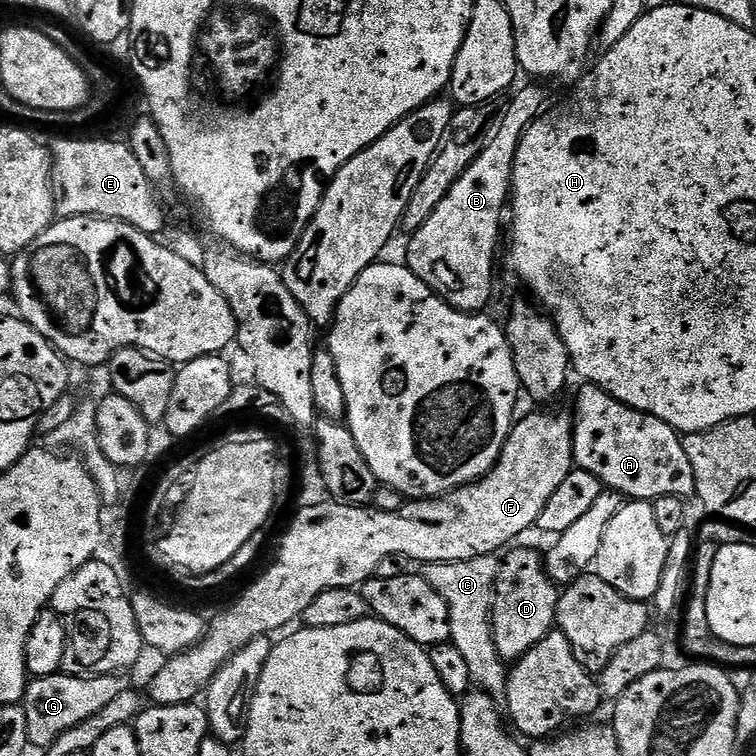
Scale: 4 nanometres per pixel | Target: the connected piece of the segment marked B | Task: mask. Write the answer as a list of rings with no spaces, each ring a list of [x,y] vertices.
[[[528,82],[525,88],[517,87],[511,93],[512,101],[504,108],[498,134],[494,134],[486,150],[482,150],[462,177],[454,182],[430,218],[409,237],[404,258],[406,266],[459,312],[483,313],[487,309],[484,307],[492,300],[492,275],[496,272],[500,219],[503,216],[505,219],[510,204],[514,158],[518,154],[522,134],[526,134],[528,127],[549,103],[547,94],[539,87],[543,88],[539,83]]]

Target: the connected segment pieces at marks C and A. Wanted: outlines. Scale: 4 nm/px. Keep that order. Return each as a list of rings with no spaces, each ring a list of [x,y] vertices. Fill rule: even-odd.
[[[495,555],[459,560],[445,564],[425,564],[422,575],[450,606],[450,624],[452,626],[451,644],[458,646],[462,659],[470,669],[470,678],[477,689],[486,691],[494,698],[505,695],[508,686],[509,669],[506,661],[498,654],[494,646],[492,632],[492,597],[496,591],[496,579],[500,573],[501,561]]]
[[[585,383],[583,387],[576,396],[572,425],[575,467],[594,474],[628,500],[651,502],[663,496],[696,496],[694,466],[686,458],[681,433],[650,414],[618,402],[597,384]]]

